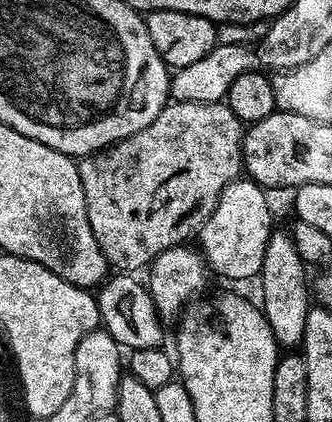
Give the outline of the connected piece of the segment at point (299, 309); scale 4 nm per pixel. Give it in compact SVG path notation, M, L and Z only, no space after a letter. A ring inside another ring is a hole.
M274 230L267 241L261 274L261 299L259 306L271 325L271 333L285 349L297 349L304 341L307 315L311 306L311 283L305 280L307 264L296 251L296 241L288 230Z

